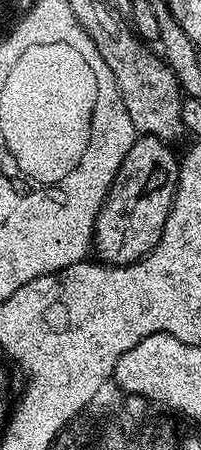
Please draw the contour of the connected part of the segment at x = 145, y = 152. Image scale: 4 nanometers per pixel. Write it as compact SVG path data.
M141 135L131 145L127 157L123 157L123 165L113 178L111 189L99 209L99 217L93 230L92 250L97 251L96 258L111 267L125 267L129 263L139 262L147 252L155 249L159 237L163 233L163 225L167 225L167 213L171 213L171 205L177 188L177 169L179 155L170 144L159 141L150 135Z

